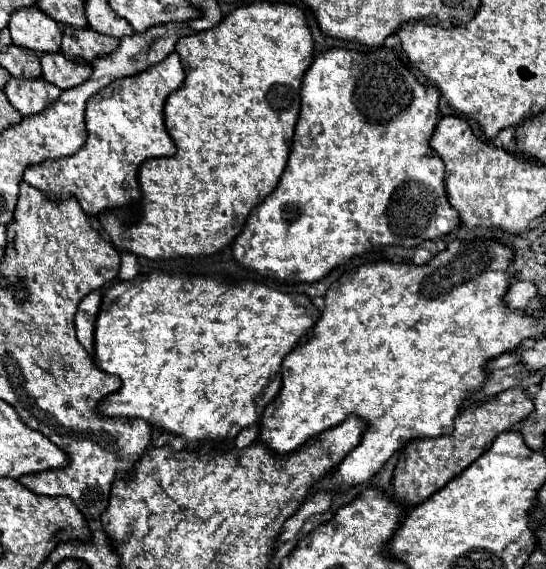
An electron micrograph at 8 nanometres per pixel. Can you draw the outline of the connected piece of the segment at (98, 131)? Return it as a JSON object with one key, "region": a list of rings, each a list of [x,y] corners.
{"region":[[[176,53],[134,77],[112,81],[88,99],[88,141],[84,149],[80,149],[78,155],[44,161],[42,165],[26,169],[24,181],[40,189],[48,199],[76,197],[80,207],[92,217],[138,203],[138,167],[146,159],[170,157],[176,153],[176,145],[164,127],[164,103],[170,93],[182,87],[182,83],[184,69]]]}

